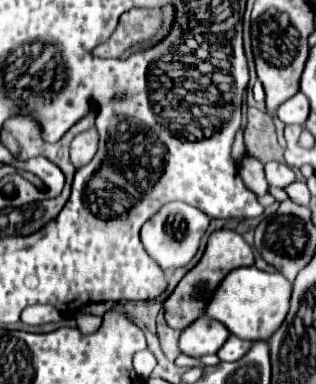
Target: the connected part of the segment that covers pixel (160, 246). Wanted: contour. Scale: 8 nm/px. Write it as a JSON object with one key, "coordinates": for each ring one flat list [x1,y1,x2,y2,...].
{"coordinates":[[172,201,160,207,160,211,148,219,142,227,142,243,150,257,162,267,162,269,176,269,184,267,198,251,200,239,206,233,210,225,210,219,196,207,182,203,182,201]]}

